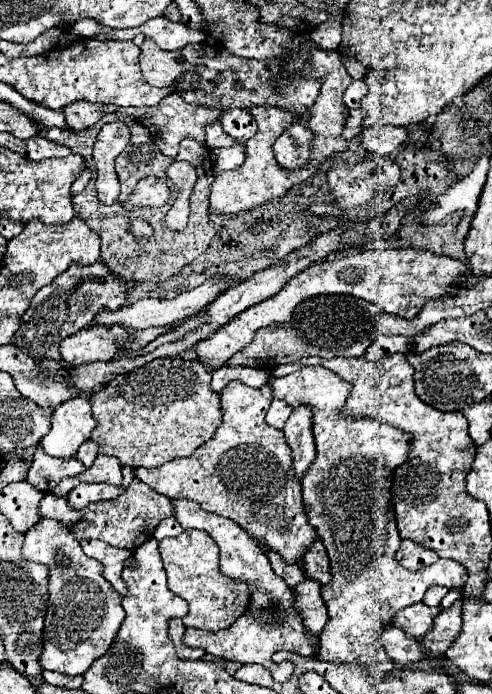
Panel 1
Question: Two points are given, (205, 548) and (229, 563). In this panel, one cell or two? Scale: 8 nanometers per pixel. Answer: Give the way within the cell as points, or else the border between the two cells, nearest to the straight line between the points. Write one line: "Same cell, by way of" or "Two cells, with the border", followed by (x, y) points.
Two cells, with the border (185, 529), (207, 532), (219, 548), (220, 574), (232, 580), (245, 582), (250, 593), (246, 611), (228, 628), (212, 632), (186, 627)

